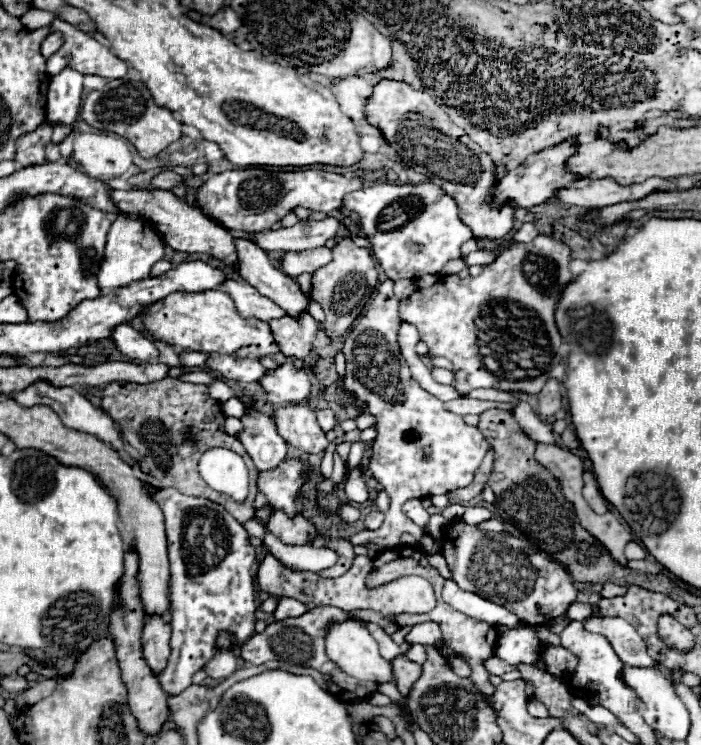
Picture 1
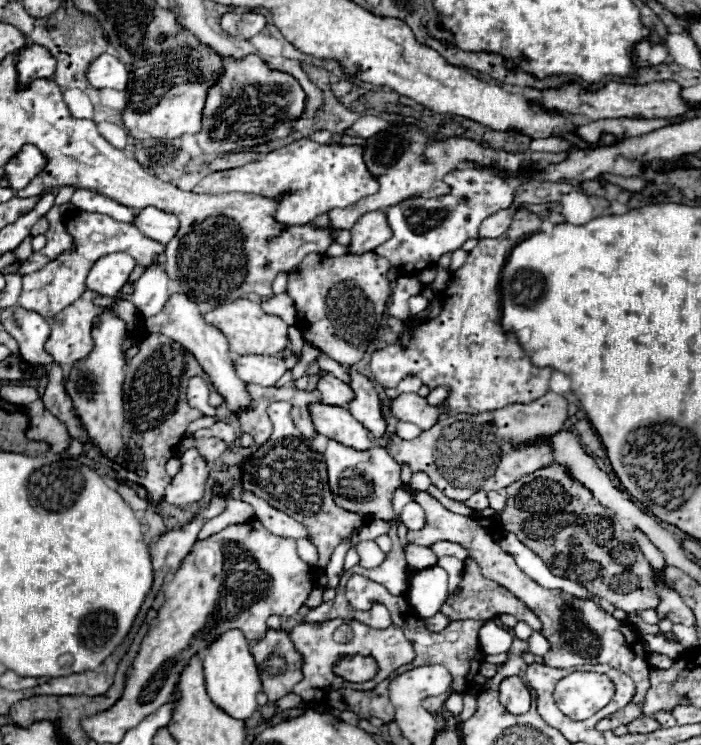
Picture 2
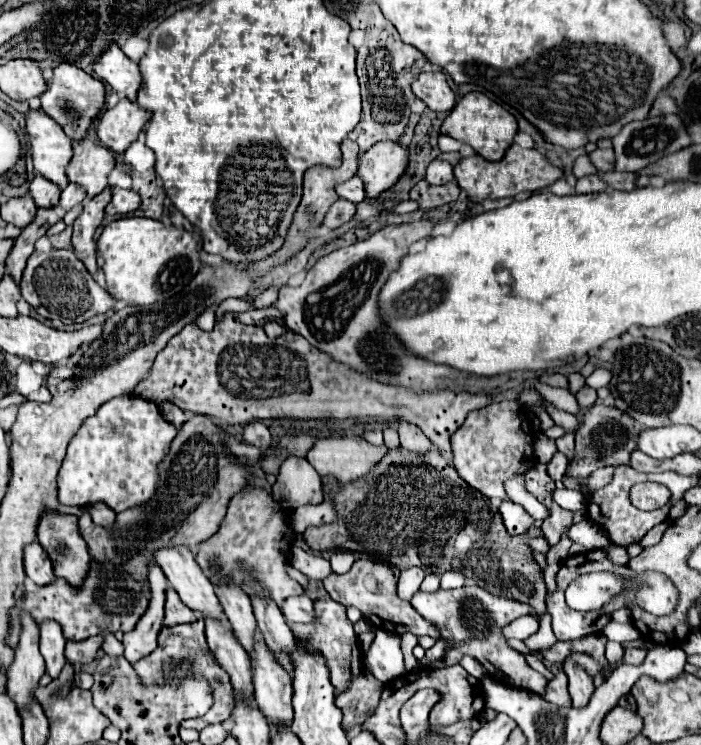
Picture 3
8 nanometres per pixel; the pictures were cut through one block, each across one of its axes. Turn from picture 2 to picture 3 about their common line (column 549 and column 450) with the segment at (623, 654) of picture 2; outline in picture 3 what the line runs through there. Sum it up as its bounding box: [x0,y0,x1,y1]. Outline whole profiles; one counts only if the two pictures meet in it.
[410,584,548,696]

